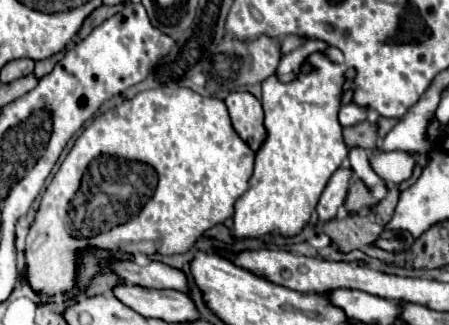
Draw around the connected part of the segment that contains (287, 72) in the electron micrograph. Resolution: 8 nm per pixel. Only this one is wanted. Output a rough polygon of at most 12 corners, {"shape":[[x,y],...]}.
{"shape":[[306,41],[282,57],[276,77],[282,83],[298,79],[298,67],[328,45]]}

